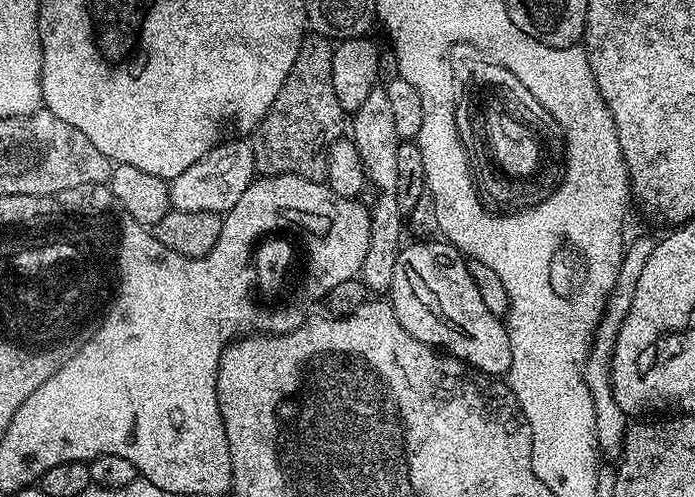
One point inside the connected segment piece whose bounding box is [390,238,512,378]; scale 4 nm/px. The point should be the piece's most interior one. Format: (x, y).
(433, 292)

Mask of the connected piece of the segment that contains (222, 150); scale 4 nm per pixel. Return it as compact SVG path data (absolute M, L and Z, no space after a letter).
M233 138L210 150L194 166L182 170L178 178L170 181L168 189L172 199L172 208L178 210L206 210L226 214L236 203L244 199L246 190L257 175L254 162L254 150L244 138Z

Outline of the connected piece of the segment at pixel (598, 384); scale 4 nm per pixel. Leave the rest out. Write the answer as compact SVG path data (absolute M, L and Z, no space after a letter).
M640 234L633 241L631 239L627 243L622 266L619 267L618 278L615 279L614 289L607 296L603 316L593 332L591 350L588 351L588 359L583 366L583 381L586 382L590 396L594 399L596 440L605 455L618 456L623 452L626 414L613 398L613 352L614 346L617 345L617 336L621 332L622 322L625 321L630 312L631 303L634 302L634 293L637 290L639 279L642 278L643 267L646 266L648 257L654 252L656 241L655 235Z

